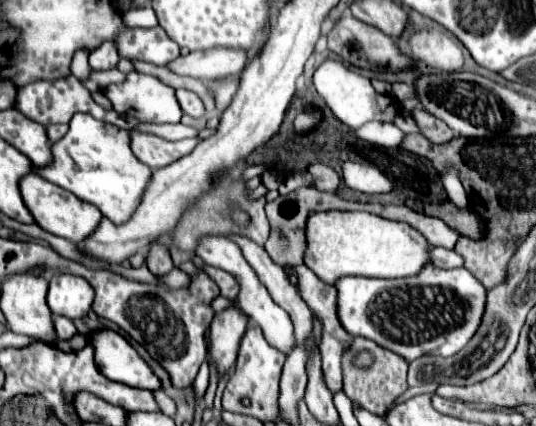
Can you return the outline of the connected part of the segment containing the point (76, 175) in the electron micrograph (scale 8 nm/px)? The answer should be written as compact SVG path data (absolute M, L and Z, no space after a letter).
M75 113L67 135L53 143L51 151L53 163L45 169L35 169L43 179L71 191L87 203L93 203L115 225L125 223L135 213L151 181L151 169L133 155L127 131L97 121L87 113Z

